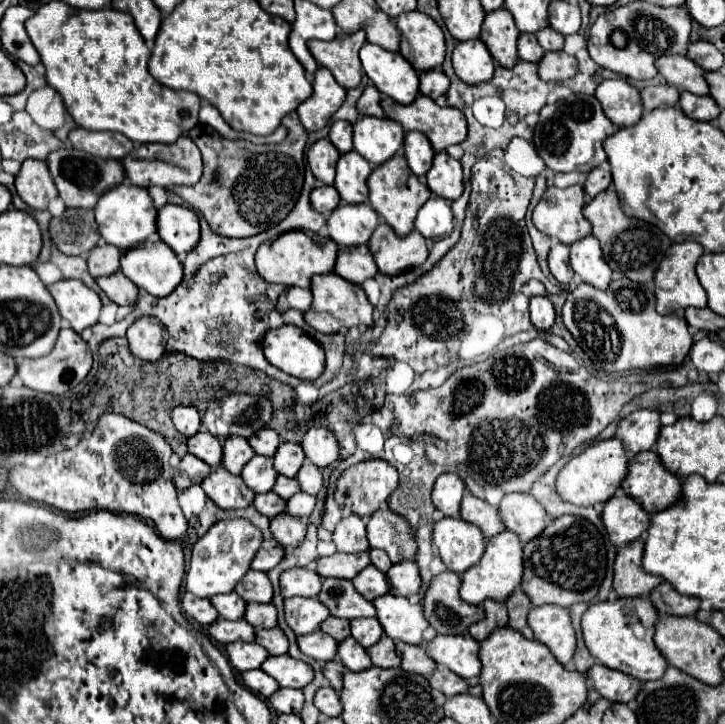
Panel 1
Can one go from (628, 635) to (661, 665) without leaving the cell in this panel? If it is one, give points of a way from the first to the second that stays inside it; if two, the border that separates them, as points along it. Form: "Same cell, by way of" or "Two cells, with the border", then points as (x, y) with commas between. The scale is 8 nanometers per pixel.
Same cell, by way of (653, 665)

